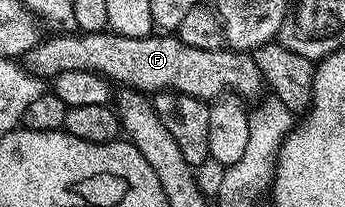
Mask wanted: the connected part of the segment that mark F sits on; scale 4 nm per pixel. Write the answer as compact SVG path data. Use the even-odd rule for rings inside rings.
M113 31L83 33L56 33L53 39L43 38L22 57L22 65L32 75L42 80L51 81L58 73L70 73L70 69L86 69L96 71L109 80L124 83L129 88L145 93L158 91L177 91L179 95L189 95L205 101L218 100L229 93L240 96L245 101L251 101L261 90L265 90L264 77L255 58L251 54L231 49L194 49L186 45L172 33L153 33L146 37L122 37Z

